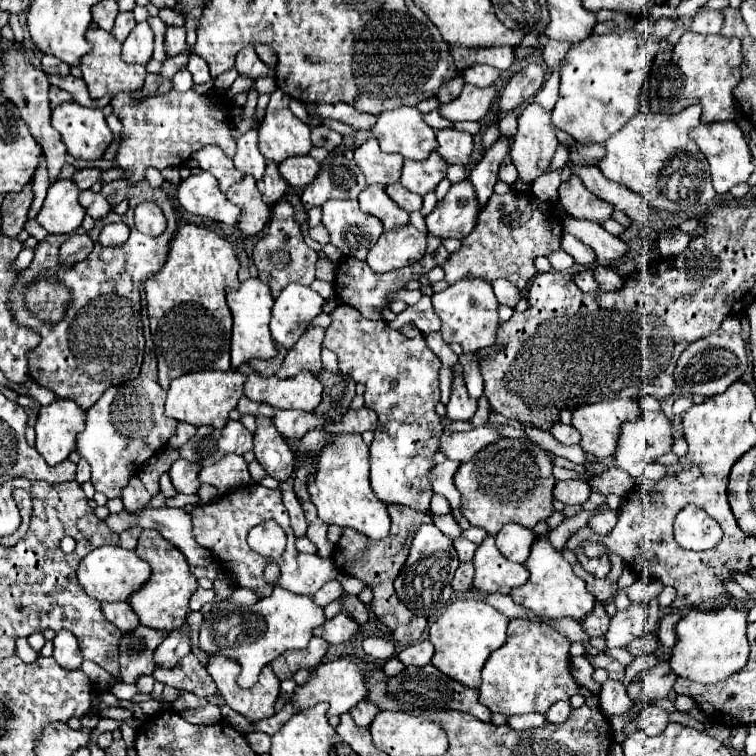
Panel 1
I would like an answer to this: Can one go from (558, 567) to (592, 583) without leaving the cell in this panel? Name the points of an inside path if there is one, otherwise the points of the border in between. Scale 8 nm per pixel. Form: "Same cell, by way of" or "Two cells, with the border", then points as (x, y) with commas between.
Two cells, with the border (562, 552), (564, 559), (572, 564), (574, 573), (585, 581), (587, 590), (597, 599), (597, 602)

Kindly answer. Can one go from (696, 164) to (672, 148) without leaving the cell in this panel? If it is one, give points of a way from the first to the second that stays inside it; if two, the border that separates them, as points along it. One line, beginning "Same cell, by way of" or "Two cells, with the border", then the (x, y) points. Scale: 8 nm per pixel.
Same cell, by way of (684, 158)

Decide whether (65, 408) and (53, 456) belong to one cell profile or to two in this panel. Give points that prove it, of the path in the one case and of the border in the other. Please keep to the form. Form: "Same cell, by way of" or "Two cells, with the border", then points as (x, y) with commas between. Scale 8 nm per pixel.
Same cell, by way of (55, 426)

